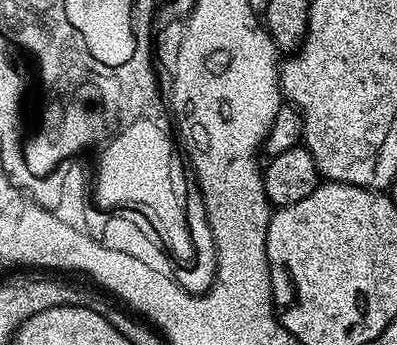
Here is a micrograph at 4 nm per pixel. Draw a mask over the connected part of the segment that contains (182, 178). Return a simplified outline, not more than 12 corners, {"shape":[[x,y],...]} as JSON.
{"shape":[[133,125],[100,162],[100,206],[184,222],[190,178],[171,133]]}

